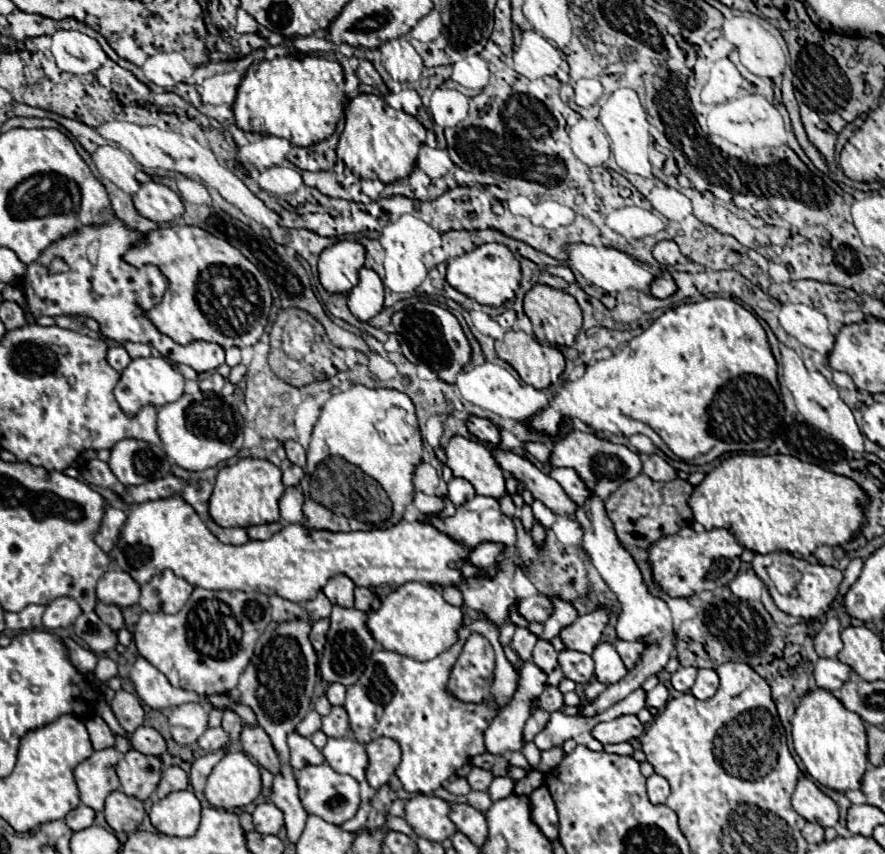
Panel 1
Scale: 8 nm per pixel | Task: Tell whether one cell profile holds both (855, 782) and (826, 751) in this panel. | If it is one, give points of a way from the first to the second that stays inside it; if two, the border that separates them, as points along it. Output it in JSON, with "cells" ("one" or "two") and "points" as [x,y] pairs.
{"cells":"one","points":[[837,745]]}

